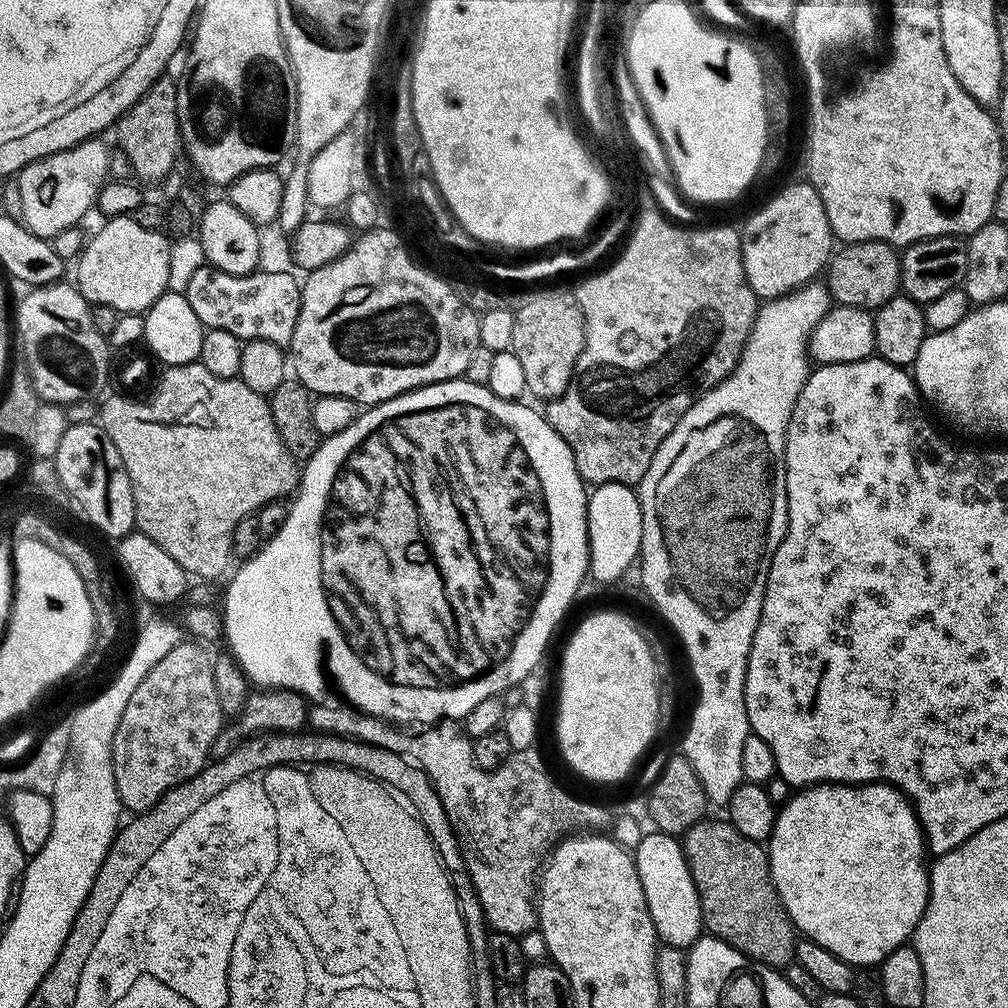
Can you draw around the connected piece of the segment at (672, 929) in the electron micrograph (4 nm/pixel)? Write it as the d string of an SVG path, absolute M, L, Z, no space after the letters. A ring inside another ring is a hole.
M652 830L642 836L641 844L634 851L634 859L657 937L670 948L691 948L693 942L700 939L705 926L698 890L690 874L688 859L684 857L683 843L675 836Z

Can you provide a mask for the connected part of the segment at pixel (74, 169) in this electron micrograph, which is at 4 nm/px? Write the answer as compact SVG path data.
M103 139L83 140L70 150L62 150L26 166L18 174L20 180L20 212L22 223L35 236L53 238L72 228L97 203L100 191L110 179L111 156Z

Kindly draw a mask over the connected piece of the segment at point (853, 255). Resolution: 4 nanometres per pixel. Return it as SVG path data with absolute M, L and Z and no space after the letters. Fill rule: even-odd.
M867 240L857 244L844 244L841 249L826 265L828 295L837 305L875 310L898 295L901 291L900 252L893 245L881 240Z

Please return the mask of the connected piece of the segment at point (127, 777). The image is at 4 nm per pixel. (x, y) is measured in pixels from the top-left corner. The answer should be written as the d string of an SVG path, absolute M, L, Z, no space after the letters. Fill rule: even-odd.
M196 642L174 646L174 650L138 682L138 690L130 694L130 702L126 702L126 710L122 710L122 722L118 722L112 743L112 765L120 803L127 811L129 808L129 813L139 814L153 808L171 788L195 778L209 763L214 742L224 731L226 717L214 686L213 657L199 647L203 648Z

